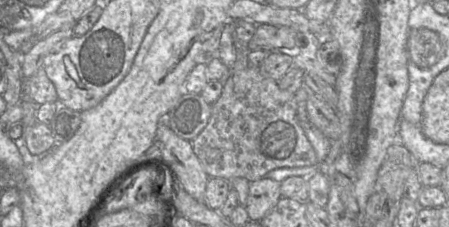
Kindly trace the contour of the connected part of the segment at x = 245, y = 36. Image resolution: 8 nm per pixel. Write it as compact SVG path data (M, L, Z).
M233 21L236 62L224 82L219 99L213 104L206 127L192 140L195 155L208 177L230 180L242 177L257 181L277 168L310 166L317 163L316 153L298 118L294 94L281 90L276 81L265 78L248 60L249 41L256 24Z

